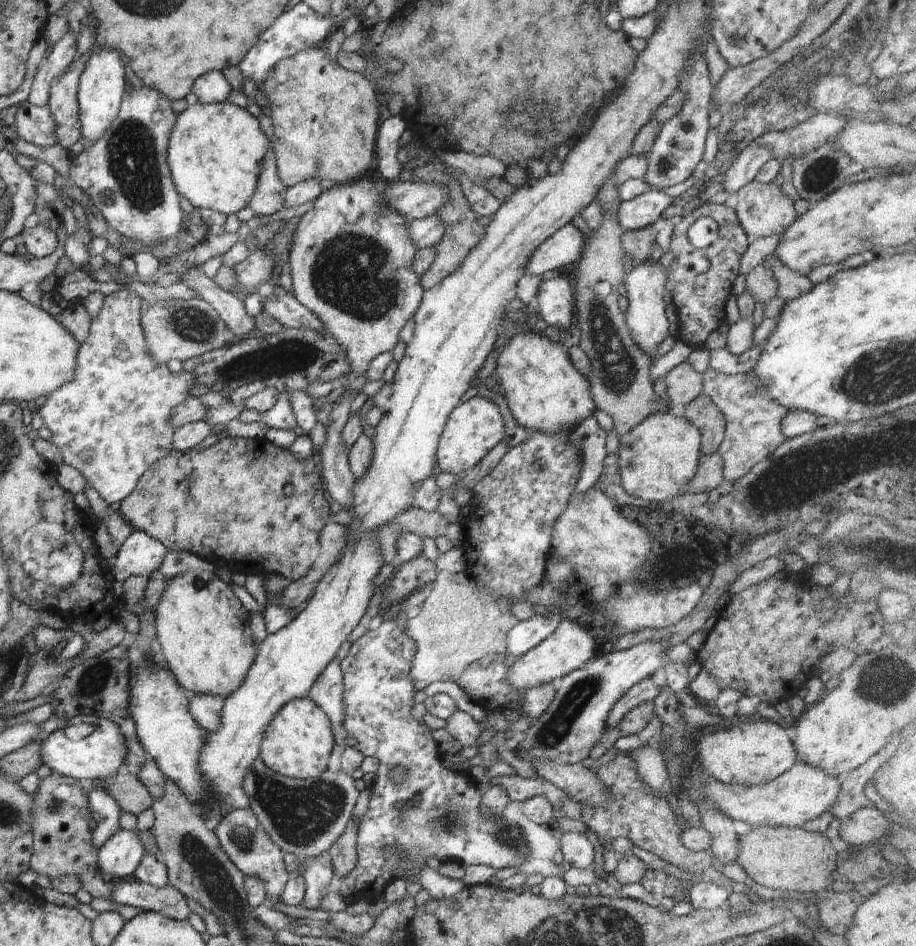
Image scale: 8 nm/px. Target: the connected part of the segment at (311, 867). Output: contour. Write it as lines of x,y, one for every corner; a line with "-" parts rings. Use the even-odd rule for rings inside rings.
324,851
313,859
304,860
305,897
303,905
306,908
318,909
322,898
333,889
333,879
336,878
333,864
328,851

